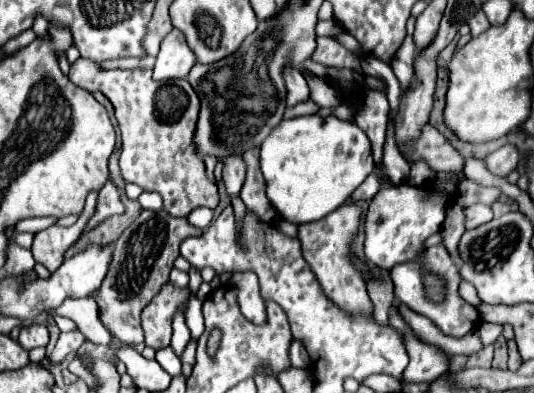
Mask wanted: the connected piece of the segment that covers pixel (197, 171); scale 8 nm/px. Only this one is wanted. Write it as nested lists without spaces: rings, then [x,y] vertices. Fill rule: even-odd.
[[[87,58],[71,64],[69,78],[89,92],[103,92],[113,102],[123,140],[119,166],[125,182],[159,192],[163,196],[163,210],[171,216],[187,216],[197,206],[217,208],[217,184],[207,178],[203,158],[197,154],[193,140],[199,120],[199,98],[185,78],[157,82],[149,68],[103,70]]]

